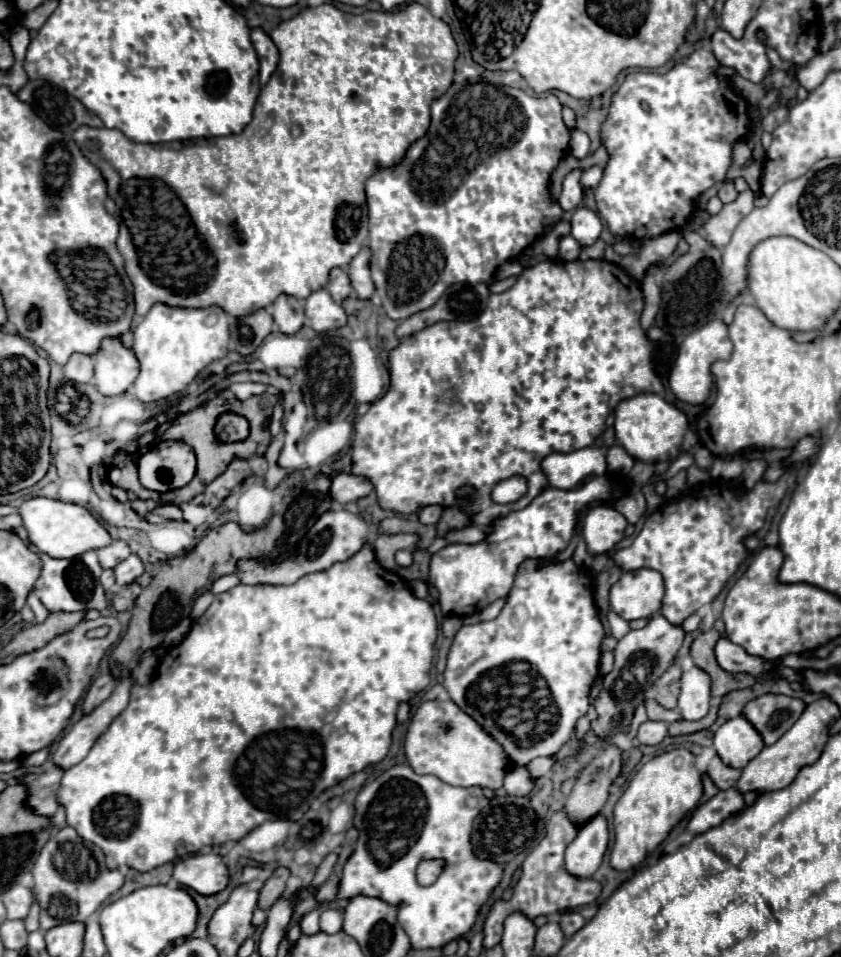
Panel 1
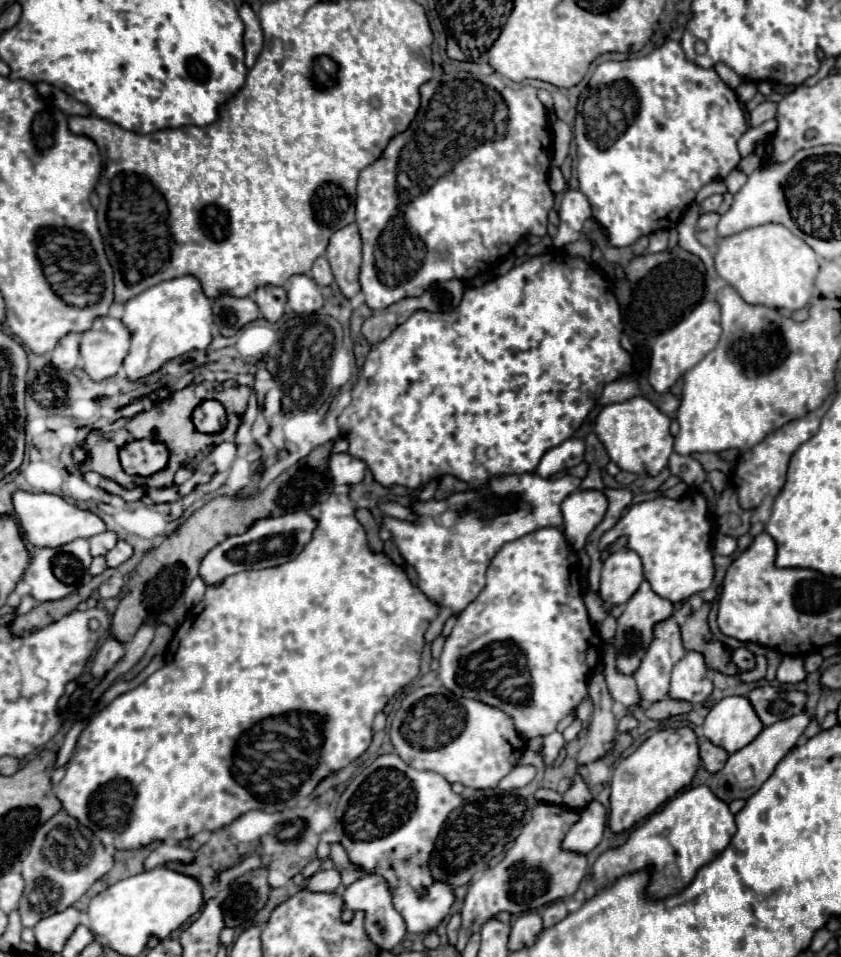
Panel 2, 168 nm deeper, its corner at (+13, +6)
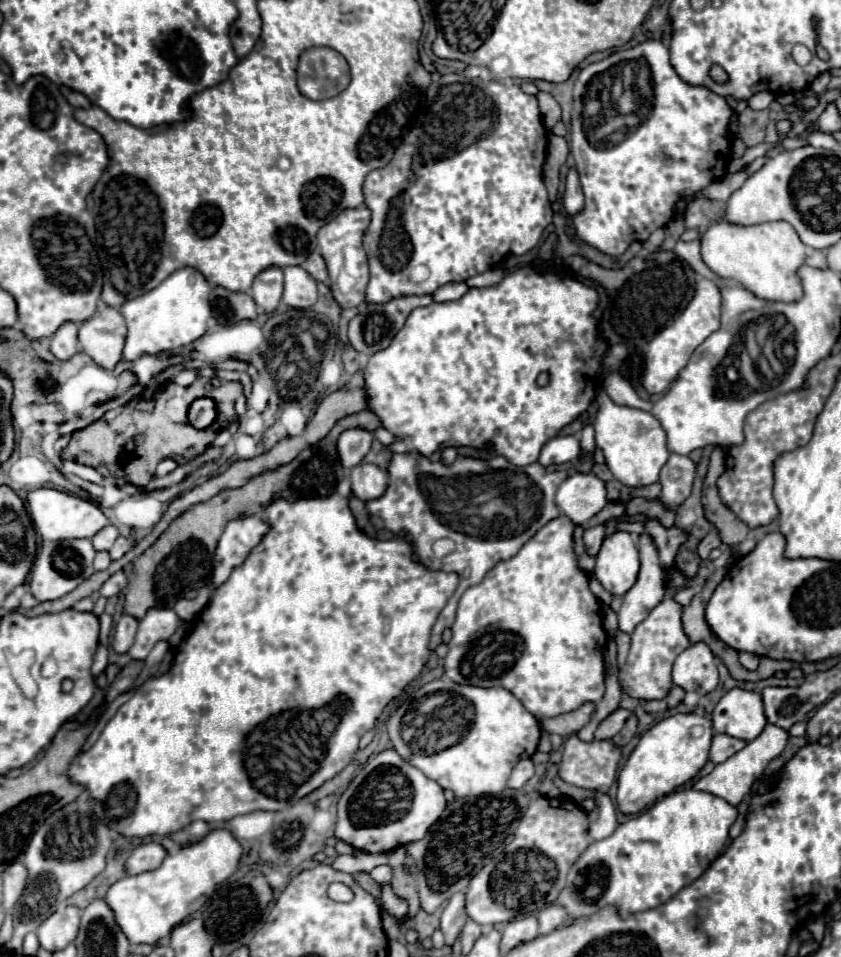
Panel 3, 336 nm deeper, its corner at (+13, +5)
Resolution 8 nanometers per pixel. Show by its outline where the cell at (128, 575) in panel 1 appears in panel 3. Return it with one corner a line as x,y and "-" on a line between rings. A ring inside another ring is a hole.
119,535
117,541
113,543
113,547
109,549
109,555
111,555
111,559
121,559
131,547
133,547
133,545
129,543
129,539
125,539
123,535

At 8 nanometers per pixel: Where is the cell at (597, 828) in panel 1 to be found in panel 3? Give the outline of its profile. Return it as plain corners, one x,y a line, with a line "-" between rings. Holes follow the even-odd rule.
609,795
595,797
597,807
589,813
589,837
591,839
605,839
617,829
617,811

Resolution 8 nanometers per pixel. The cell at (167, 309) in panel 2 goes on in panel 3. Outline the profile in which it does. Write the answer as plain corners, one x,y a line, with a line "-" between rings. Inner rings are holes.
177,269
159,287
143,293
141,297
129,299
121,305
121,315
127,325
127,341
123,349
123,359
133,361
139,355
155,355
199,339
207,331
207,321
211,317
209,305
211,285
197,273
197,269

